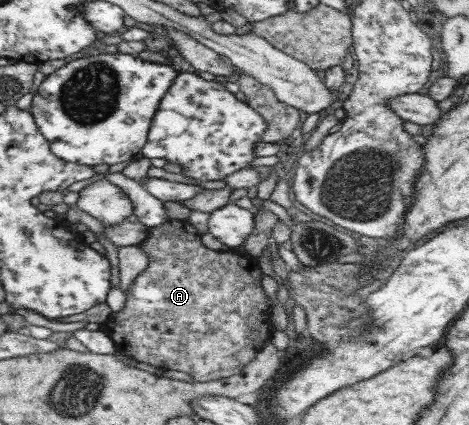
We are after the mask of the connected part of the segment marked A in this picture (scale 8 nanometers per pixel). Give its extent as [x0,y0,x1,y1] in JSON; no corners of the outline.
[101,218,276,382]

